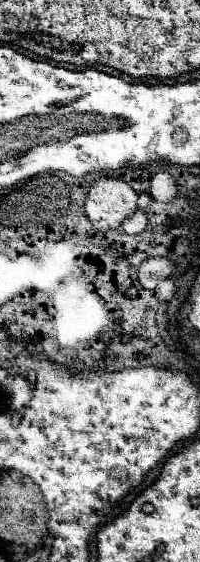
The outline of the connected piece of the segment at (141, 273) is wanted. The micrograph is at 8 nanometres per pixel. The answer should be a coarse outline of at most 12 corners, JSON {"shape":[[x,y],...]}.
{"shape":[[148,258],[138,268],[138,280],[146,290],[174,272],[164,258]]}

